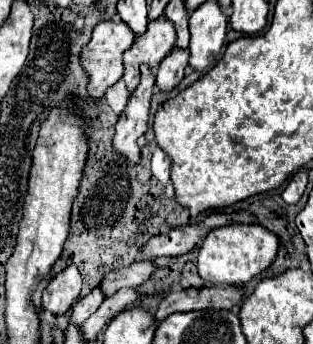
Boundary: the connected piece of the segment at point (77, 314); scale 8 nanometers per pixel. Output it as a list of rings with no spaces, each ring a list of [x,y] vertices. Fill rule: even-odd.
[[[95,287],[87,297],[79,299],[73,307],[71,307],[71,317],[69,317],[69,323],[71,325],[83,325],[85,319],[101,305],[101,301],[105,299],[105,295],[101,293],[99,287]]]

